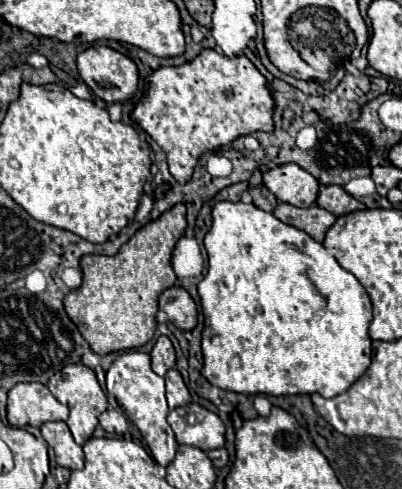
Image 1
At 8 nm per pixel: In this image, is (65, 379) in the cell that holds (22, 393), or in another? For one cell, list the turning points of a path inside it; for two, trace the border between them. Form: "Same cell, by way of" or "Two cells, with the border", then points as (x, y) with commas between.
Two cells, with the border (47, 385), (48, 390), (52, 392), (56, 400), (69, 408), (69, 418), (65, 421)

